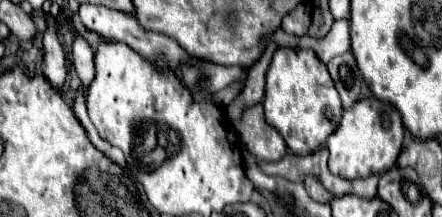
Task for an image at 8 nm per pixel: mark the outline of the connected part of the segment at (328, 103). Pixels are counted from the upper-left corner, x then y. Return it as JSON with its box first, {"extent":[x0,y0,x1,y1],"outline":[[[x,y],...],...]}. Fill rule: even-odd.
{"extent":[264,48,342,154],"outline":[[[278,48],[266,74],[264,116],[284,138],[292,154],[312,154],[336,130],[342,116],[338,90],[326,64],[310,48]]]}

